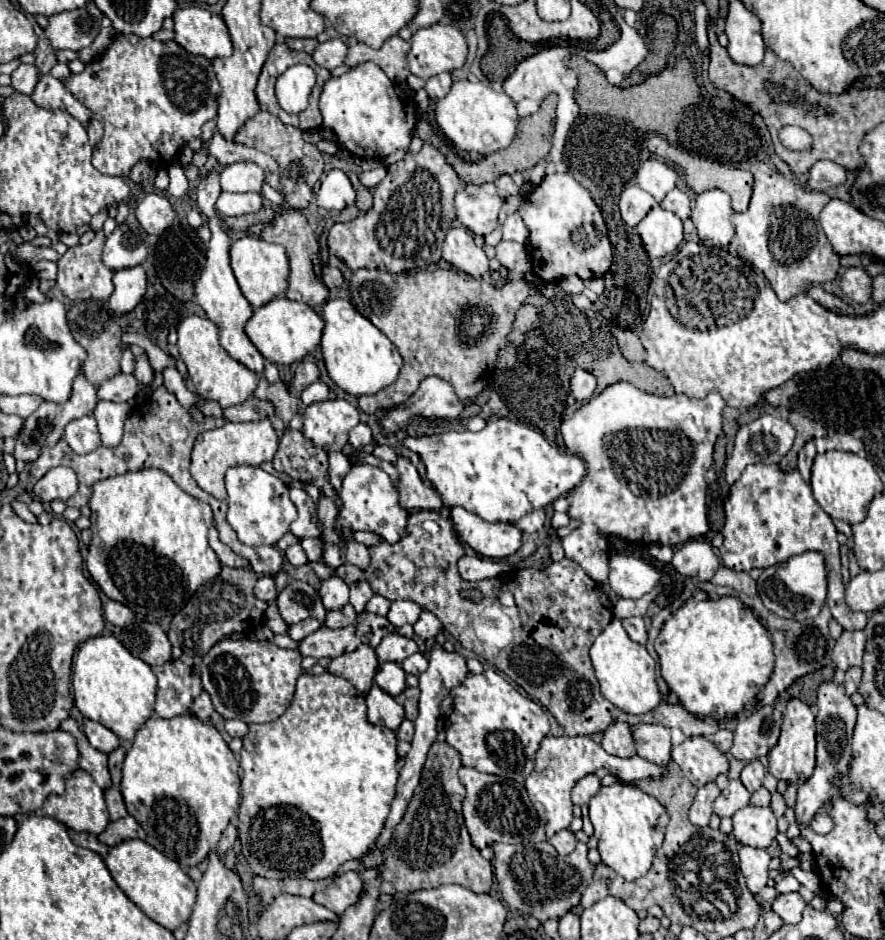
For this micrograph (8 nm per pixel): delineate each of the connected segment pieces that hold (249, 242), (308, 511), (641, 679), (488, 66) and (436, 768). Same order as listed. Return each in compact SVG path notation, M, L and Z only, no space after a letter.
M250 235L242 237L230 245L230 265L232 265L238 285L242 289L242 295L248 299L248 303L254 309L286 291L288 259L286 259L286 251L282 245L272 245L272 243L266 243L258 237L250 237Z
M292 489L290 491L290 499L298 509L298 517L296 521L290 525L290 531L298 537L318 537L322 531L318 531L318 521L316 521L316 513L314 513L314 503L310 499L310 495L304 489Z
M614 617L610 625L594 639L590 659L600 683L600 691L612 705L632 715L642 715L658 707L660 691L656 685L656 661L648 655L644 645L628 637L618 617Z
M496 13L492 17L487 34L489 47L480 66L482 73L490 81L504 81L508 75L512 75L512 71L516 69L516 65L522 59L526 59L538 51L538 47L534 43L520 41L508 29L508 23L500 13Z
M438 741L432 745L428 759L424 763L424 769L422 769L420 789L414 791L414 797L412 797L410 805L406 807L402 821L396 825L388 847L382 851L382 863L380 863L378 875L382 881L388 881L390 885L394 885L394 889L398 893L414 893L420 889L434 889L434 887L446 885L446 883L458 883L474 893L490 893L490 889L492 889L492 883L494 883L492 865L472 845L470 835L464 825L462 801L464 801L466 789L462 787L462 783L458 779L460 767L462 767L460 755L458 755L458 751L454 751L454 747L450 747L448 743L438 743Z

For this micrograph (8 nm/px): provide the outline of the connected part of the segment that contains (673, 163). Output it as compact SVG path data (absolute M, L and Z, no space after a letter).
M650 135L646 139L646 147L650 153L662 157L663 163L670 165L674 171L676 171L676 181L679 175L686 175L686 183L688 187L694 191L694 193L702 193L702 191L708 191L708 189L722 189L726 191L730 197L732 197L732 205L734 205L734 211L736 213L742 213L748 209L748 203L750 203L750 195L752 195L752 183L754 183L754 177L750 170L742 167L740 164L735 163L718 163L714 159L706 159L706 157L698 157L698 155L690 155L686 151L680 151L676 149L674 145L670 145L662 135Z

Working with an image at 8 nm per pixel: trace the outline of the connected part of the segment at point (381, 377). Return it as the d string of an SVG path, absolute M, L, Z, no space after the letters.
M330 299L322 307L324 331L322 331L322 355L332 381L342 387L346 393L356 397L374 395L382 387L394 383L400 373L402 357L394 343L362 317L348 299Z

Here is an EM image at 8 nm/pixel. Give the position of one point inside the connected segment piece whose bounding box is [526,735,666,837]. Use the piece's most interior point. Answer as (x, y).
(561, 761)

